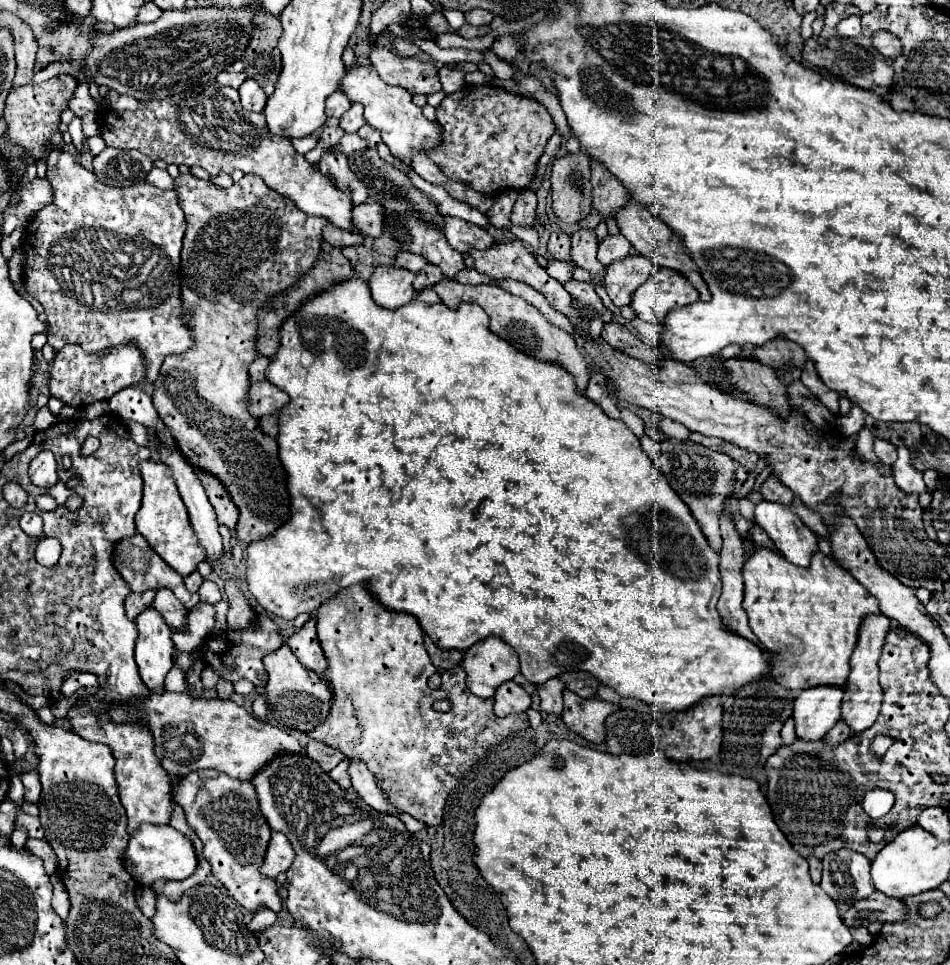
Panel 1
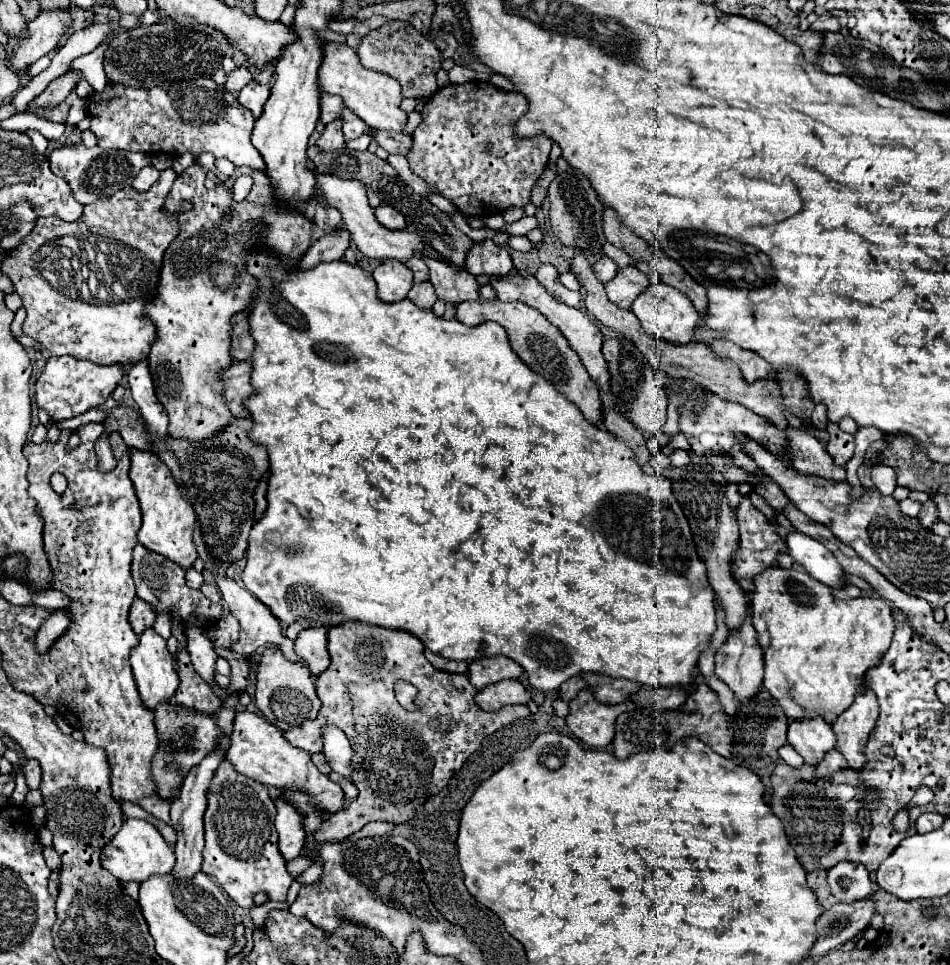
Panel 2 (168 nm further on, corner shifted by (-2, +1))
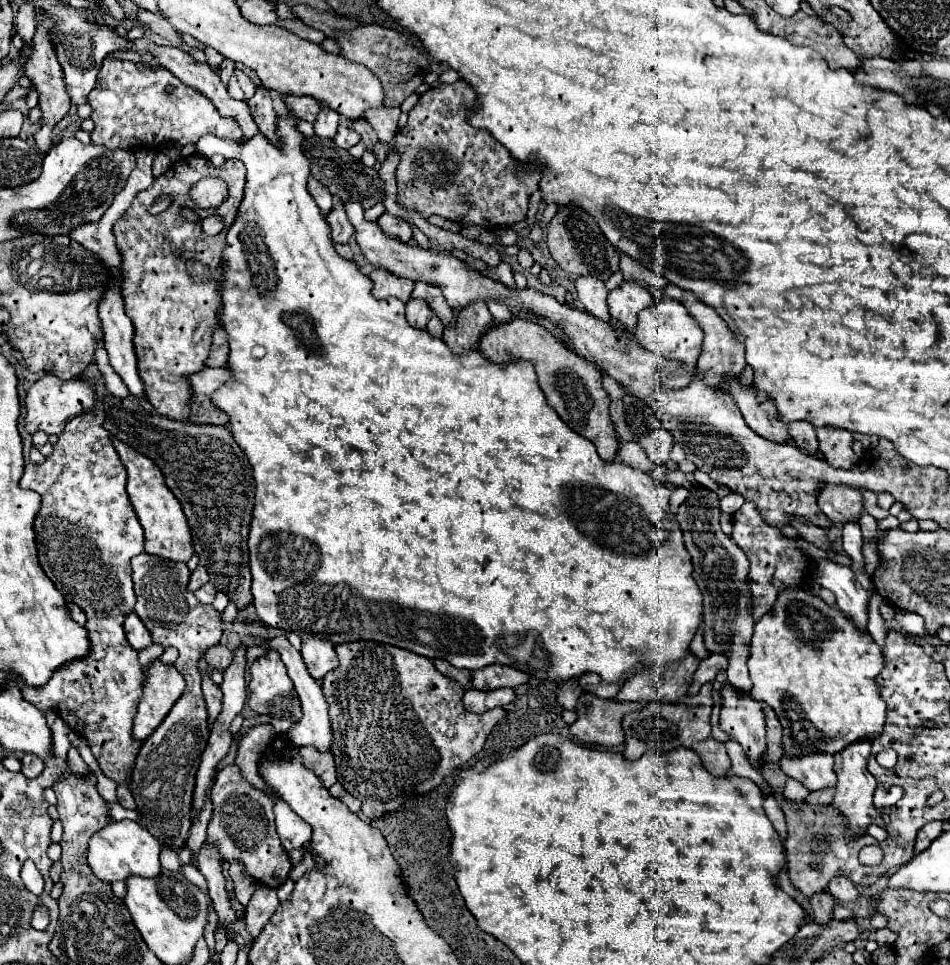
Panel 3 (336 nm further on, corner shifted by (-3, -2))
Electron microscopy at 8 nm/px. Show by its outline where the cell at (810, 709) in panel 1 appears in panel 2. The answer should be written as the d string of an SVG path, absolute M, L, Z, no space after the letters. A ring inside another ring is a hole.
M822 718L810 722L792 722L788 728L788 744L804 758L804 764L816 766L824 760L824 754L836 746L832 726Z

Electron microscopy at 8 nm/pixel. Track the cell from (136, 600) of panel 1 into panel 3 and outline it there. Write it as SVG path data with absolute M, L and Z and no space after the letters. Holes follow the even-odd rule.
M135 613L127 615L123 627L125 627L125 633L127 633L127 641L129 641L129 645L133 649L141 651L141 649L145 649L145 647L149 647L153 643L149 629L141 623L141 619Z

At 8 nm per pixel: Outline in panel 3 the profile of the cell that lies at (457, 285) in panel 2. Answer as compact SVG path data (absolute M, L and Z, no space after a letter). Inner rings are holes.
M473 301L457 313L457 319L445 327L443 341L455 353L463 353L467 349L475 349L479 335L485 327L493 323L493 317L483 301Z

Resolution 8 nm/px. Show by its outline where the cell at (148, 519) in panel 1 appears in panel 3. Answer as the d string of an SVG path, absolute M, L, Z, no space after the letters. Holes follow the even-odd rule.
M113 439L113 445L115 445L125 469L127 469L127 475L129 475L127 493L129 493L131 505L141 521L141 527L145 531L145 553L159 555L159 557L165 557L169 561L187 563L195 553L193 543L191 543L191 531L189 531L185 513L181 509L181 503L175 499L175 495L165 485L163 473L159 471L159 467L155 467L155 463L151 459L147 459L145 455L127 447L125 443Z

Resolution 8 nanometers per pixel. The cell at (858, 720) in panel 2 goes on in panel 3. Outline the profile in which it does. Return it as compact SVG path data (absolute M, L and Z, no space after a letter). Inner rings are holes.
M869 739L849 743L843 751L835 753L835 773L837 773L839 781L837 781L837 793L833 797L833 805L847 817L849 827L857 835L861 835L879 817L879 811L873 805L873 791L877 787L877 781L867 771L869 753L871 753L871 741Z

